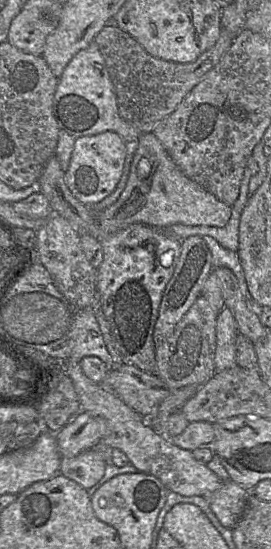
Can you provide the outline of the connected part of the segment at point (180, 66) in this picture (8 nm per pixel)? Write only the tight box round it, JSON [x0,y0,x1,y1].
[94,26,234,134]

